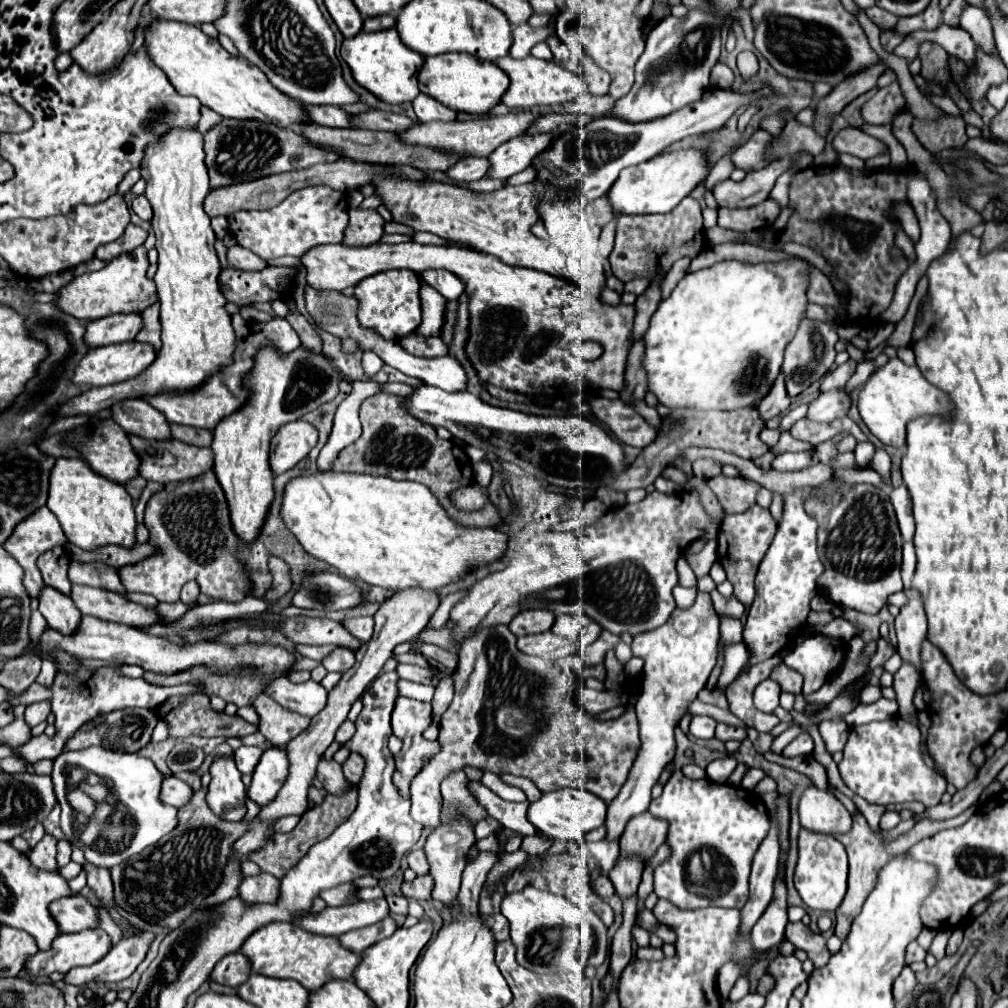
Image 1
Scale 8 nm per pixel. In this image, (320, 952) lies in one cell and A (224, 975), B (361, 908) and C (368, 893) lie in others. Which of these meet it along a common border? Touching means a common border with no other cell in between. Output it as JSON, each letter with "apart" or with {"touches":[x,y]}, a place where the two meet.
{"A":{"touches":[247,960]},"B":{"touches":[314,932]},"C":"apart"}

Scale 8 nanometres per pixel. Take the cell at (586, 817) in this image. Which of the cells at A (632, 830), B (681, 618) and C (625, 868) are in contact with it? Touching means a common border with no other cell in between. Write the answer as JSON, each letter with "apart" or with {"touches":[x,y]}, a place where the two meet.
{"A":"apart","B":{"touches":[606,812]},"C":"apart"}

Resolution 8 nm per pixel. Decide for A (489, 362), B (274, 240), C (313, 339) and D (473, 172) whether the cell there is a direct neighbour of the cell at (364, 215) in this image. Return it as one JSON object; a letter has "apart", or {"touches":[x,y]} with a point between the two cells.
{"A":{"touches":[359,245]},"B":{"touches":[346,226]},"C":"apart","D":"apart"}

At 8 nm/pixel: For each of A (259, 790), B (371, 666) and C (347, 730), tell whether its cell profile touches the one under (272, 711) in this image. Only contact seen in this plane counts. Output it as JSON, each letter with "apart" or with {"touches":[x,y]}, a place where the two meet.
{"A":{"touches":[275,745]},"B":{"touches":[299,733]},"C":"apart"}

